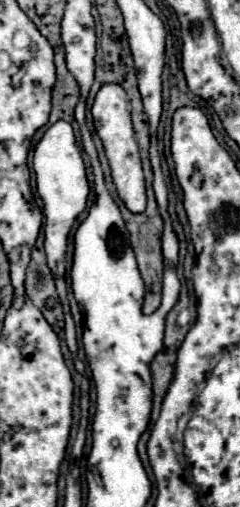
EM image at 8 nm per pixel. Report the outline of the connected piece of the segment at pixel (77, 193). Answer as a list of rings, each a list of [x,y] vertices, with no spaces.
[[[65,120],[55,122],[39,140],[33,152],[33,170],[37,178],[37,190],[43,200],[43,212],[45,212],[45,252],[47,262],[51,268],[51,274],[57,284],[59,300],[63,304],[65,312],[65,334],[67,334],[67,346],[74,358],[75,369],[84,374],[86,365],[78,359],[79,346],[77,342],[76,327],[73,326],[73,317],[69,312],[69,300],[67,300],[67,284],[65,284],[65,250],[67,250],[67,238],[71,232],[71,226],[79,212],[85,210],[87,196],[89,196],[89,182],[85,174],[85,164],[81,158],[81,152],[75,142],[75,134],[71,124]]]

